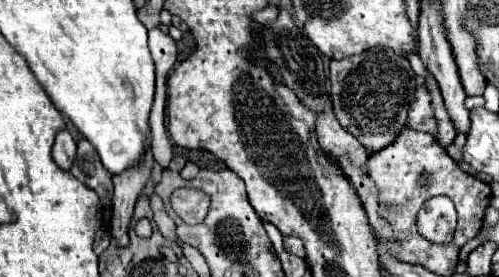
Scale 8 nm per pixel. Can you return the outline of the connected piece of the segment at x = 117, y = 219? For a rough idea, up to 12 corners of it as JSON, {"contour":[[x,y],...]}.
{"contour":[[152,154],[140,168],[114,176],[110,232],[128,246],[128,224],[144,188]]}

